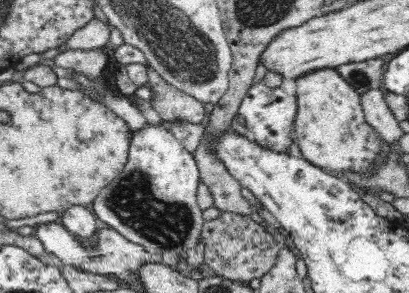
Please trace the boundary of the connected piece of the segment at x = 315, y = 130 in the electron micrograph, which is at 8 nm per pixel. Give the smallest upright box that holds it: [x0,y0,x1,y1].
[292,68,382,175]

